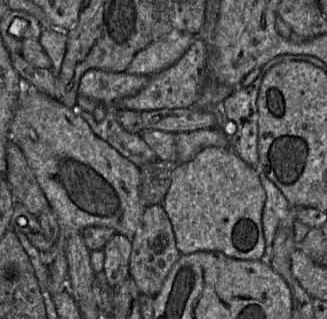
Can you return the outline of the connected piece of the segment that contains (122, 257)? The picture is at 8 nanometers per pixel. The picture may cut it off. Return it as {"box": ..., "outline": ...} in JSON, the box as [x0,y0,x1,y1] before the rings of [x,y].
{"box":[103,234,132,288],"outline":[[[114,234],[103,248],[105,258],[103,275],[108,284],[116,288],[129,276],[129,261],[132,250],[132,238]]]}

